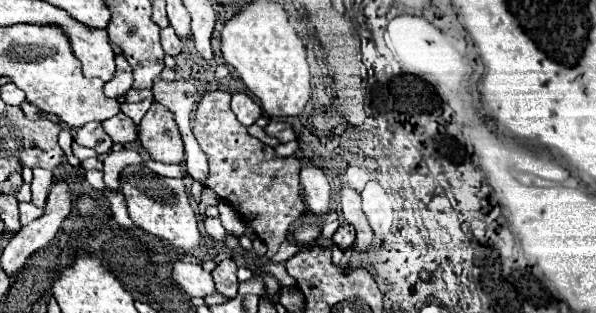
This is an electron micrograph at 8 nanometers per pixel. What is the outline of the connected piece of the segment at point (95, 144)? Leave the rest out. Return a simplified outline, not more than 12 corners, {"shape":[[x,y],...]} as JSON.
{"shape":[[56,122],[60,128],[76,134],[80,146],[96,150],[100,156],[112,148],[110,136],[98,122],[82,128]]}

